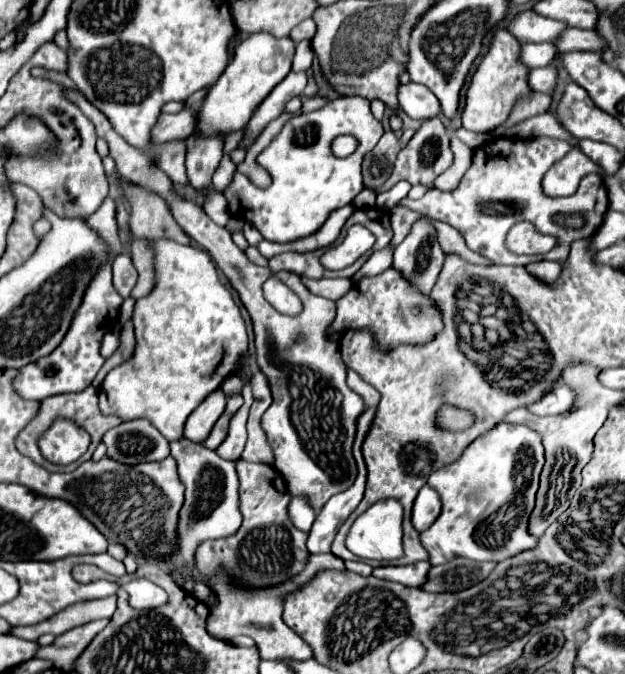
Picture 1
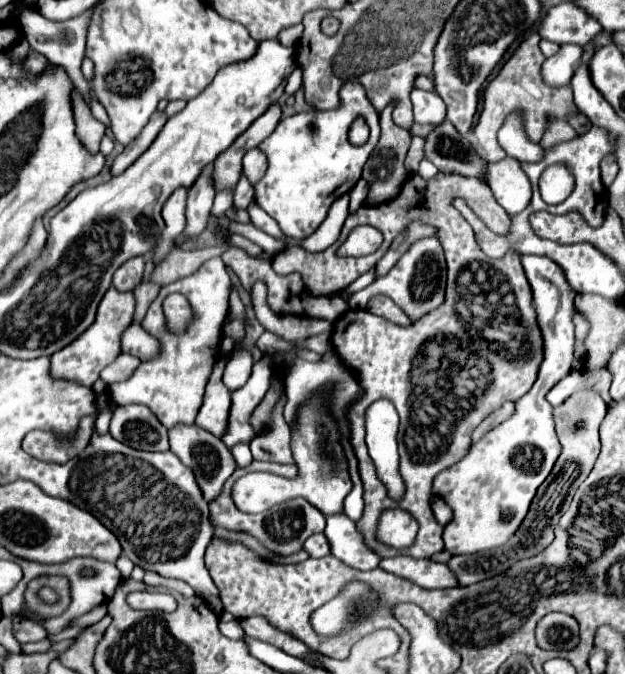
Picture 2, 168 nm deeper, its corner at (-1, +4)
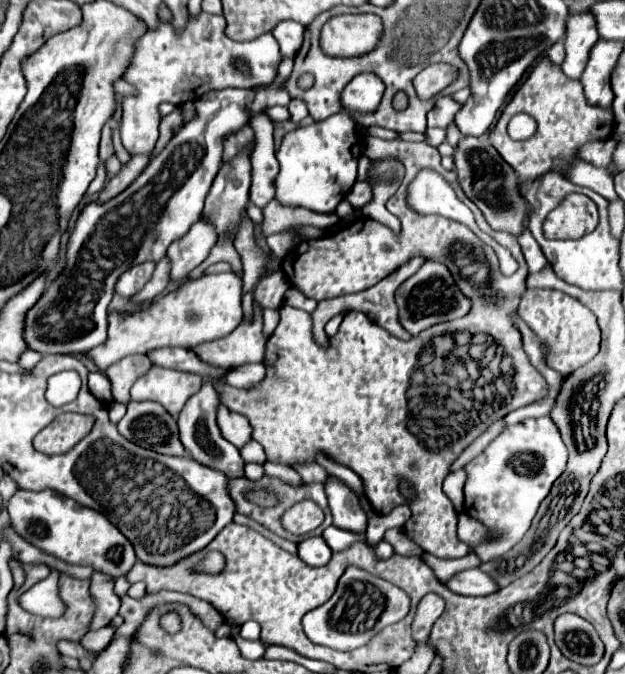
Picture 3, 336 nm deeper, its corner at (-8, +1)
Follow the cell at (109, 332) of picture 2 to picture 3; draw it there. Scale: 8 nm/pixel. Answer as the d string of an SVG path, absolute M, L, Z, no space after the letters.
M234 273L202 275L200 279L184 281L184 285L176 287L168 295L158 297L146 309L132 311L132 313L128 313L128 311L112 311L112 313L108 313L108 339L102 345L98 345L96 349L90 349L84 357L88 361L92 361L98 371L106 373L106 369L110 365L114 365L116 361L120 361L126 355L148 353L150 349L158 349L158 347L184 347L184 349L192 351L194 347L198 347L202 343L226 337L228 333L232 333L240 325L240 321L242 321L240 301L242 301L242 279L238 279Z

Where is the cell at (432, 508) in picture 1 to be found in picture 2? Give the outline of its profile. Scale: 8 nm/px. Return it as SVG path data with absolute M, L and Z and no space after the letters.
M433 496L433 498L431 498L431 508L433 508L433 514L435 514L437 522L441 522L443 526L451 522L451 518L453 518L453 512L449 510L449 506L445 504L445 500L443 500L443 498L439 498L439 496Z

